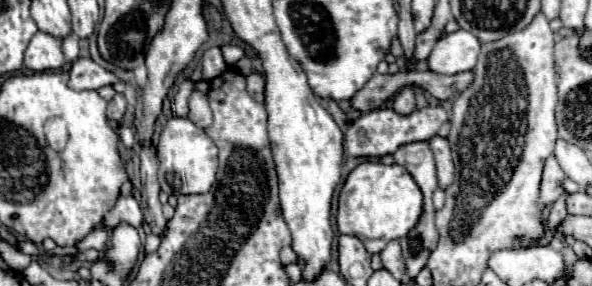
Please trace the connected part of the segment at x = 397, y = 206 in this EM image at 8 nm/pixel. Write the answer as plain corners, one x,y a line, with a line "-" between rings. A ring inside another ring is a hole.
361,162
345,180
345,186
339,194
337,210
337,228
341,234
355,236
363,242
365,250
373,256
389,240
407,236
423,216
423,192
413,180
413,176
399,164
379,164
379,162

